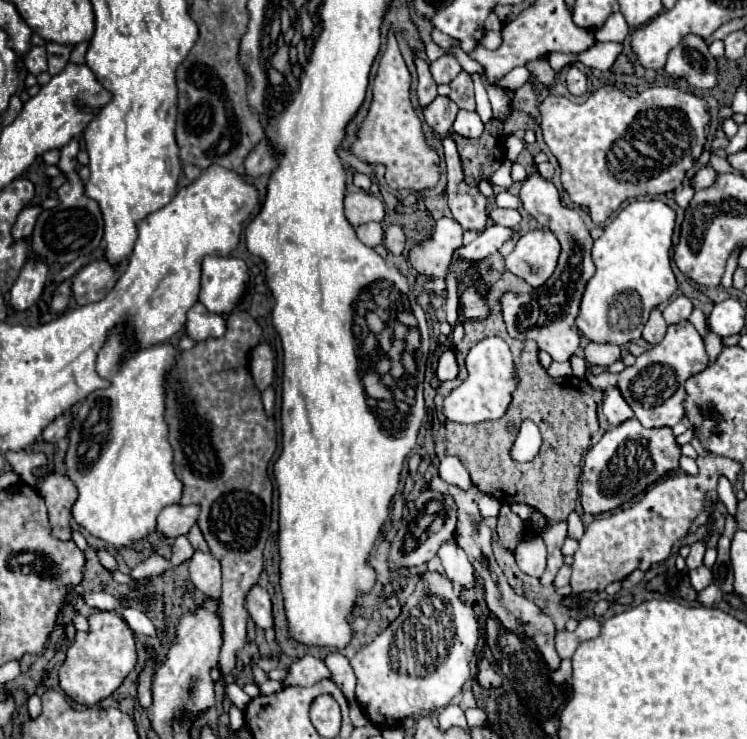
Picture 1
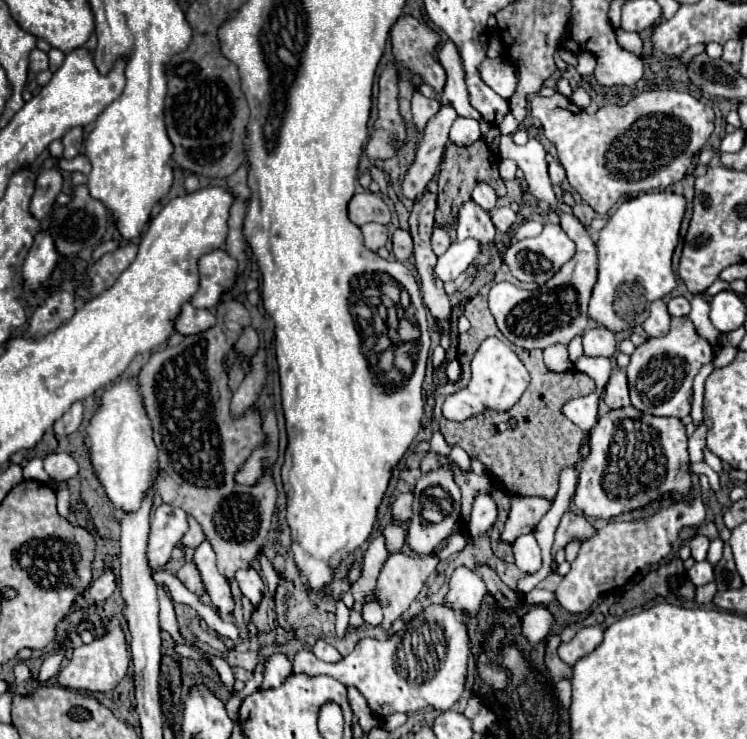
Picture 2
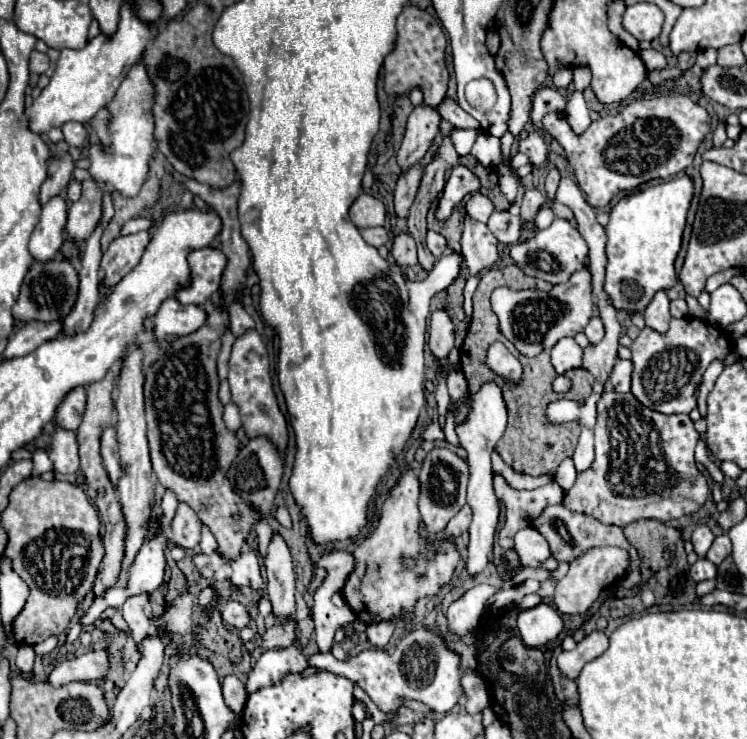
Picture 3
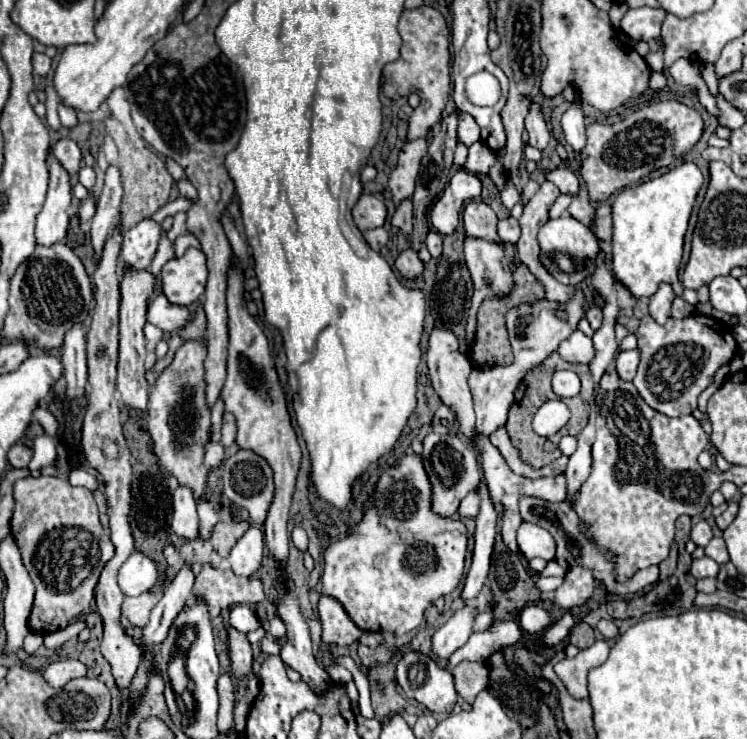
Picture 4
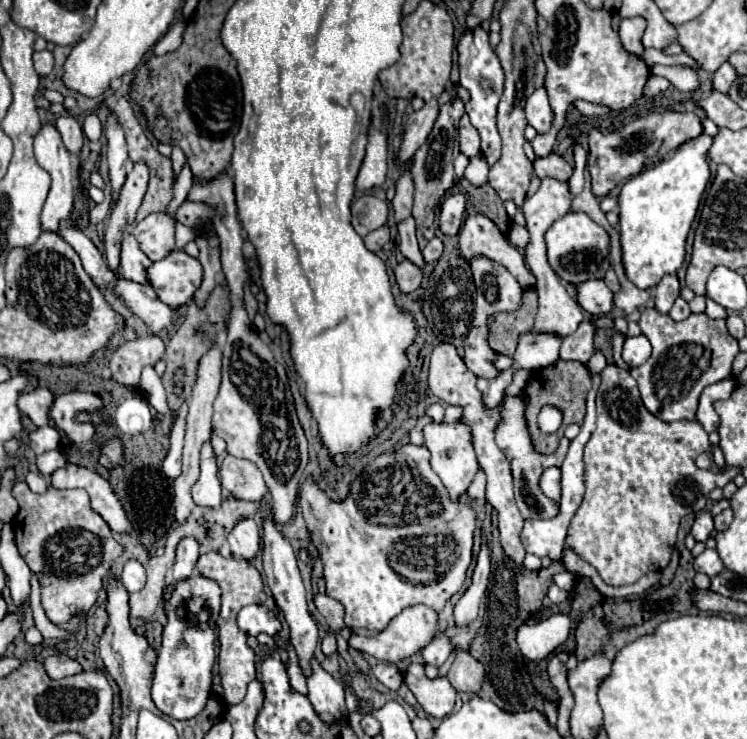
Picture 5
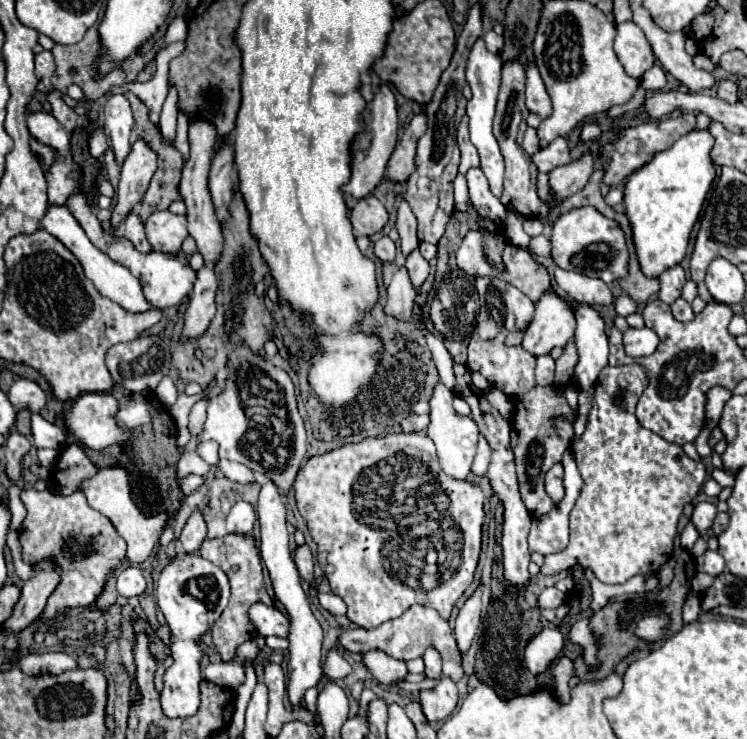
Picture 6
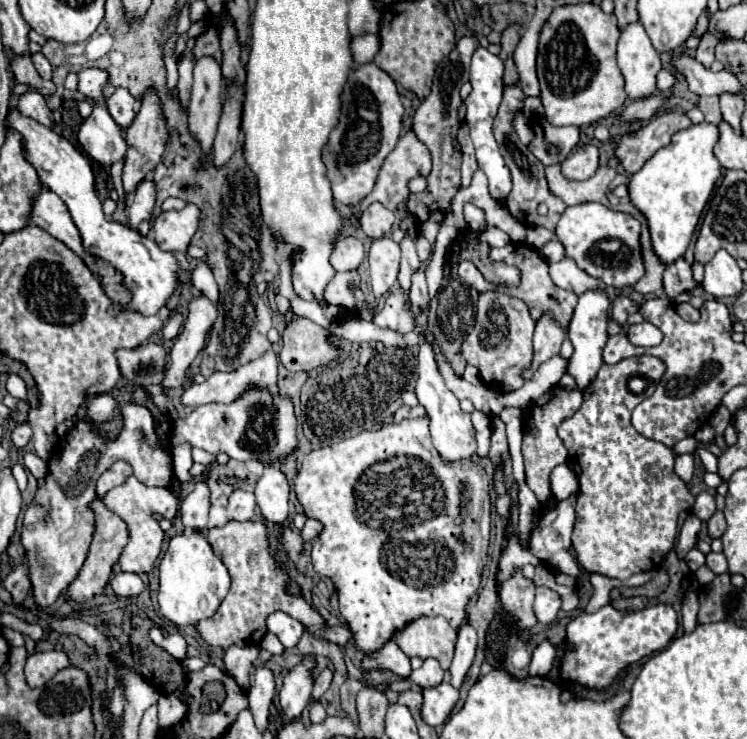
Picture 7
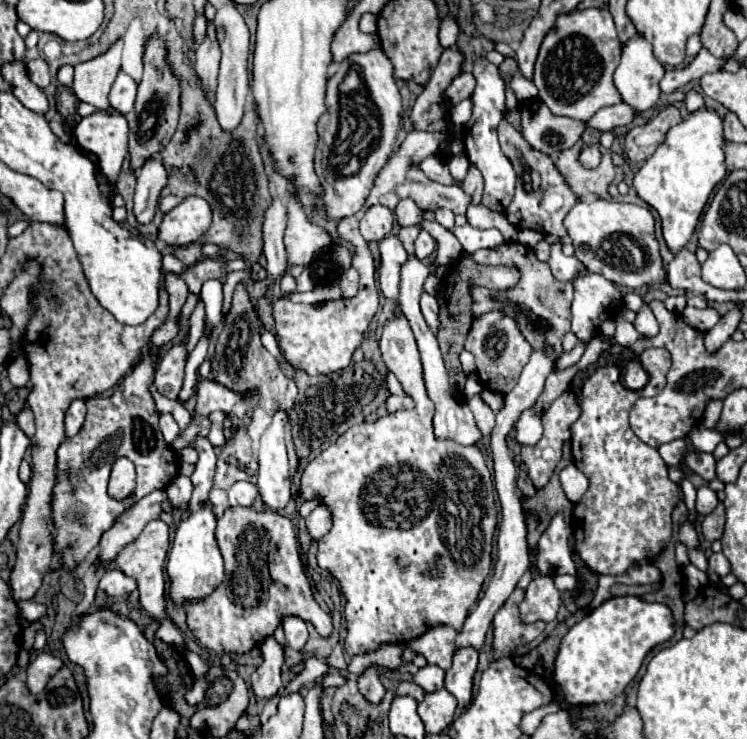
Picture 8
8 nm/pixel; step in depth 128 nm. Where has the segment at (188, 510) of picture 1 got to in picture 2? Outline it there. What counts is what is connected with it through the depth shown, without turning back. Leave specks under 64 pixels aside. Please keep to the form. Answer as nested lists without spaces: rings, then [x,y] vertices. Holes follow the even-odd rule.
[[[170,504],[156,508],[150,522],[150,540],[146,552],[148,568],[152,574],[156,574],[170,560],[170,552],[188,530],[186,516],[188,514],[184,510]]]

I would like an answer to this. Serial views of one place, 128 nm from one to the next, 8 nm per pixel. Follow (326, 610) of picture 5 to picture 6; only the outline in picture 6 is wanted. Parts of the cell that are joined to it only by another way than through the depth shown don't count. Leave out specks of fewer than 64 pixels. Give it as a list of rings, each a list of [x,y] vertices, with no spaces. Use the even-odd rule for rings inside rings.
[[[318,594],[318,600],[320,600],[320,604],[322,604],[326,610],[330,610],[334,616],[346,614],[346,606],[344,606],[344,602],[342,602],[336,594]]]

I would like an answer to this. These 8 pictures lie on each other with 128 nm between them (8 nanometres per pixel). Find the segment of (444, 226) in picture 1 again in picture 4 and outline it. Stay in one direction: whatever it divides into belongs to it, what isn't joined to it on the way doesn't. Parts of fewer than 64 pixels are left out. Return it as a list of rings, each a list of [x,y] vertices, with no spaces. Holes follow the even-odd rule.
[[[432,230],[426,238],[426,246],[428,246],[432,258],[440,258],[440,254],[442,254],[442,236],[436,230]]]

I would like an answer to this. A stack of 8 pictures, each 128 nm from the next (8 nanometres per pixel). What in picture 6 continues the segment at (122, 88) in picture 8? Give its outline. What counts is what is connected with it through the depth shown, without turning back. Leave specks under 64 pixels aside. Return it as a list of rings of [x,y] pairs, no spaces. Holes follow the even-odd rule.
[[[122,94],[110,96],[104,104],[104,128],[108,130],[118,166],[128,156],[128,146],[132,140],[132,126],[134,126],[134,116],[132,116],[130,102]]]

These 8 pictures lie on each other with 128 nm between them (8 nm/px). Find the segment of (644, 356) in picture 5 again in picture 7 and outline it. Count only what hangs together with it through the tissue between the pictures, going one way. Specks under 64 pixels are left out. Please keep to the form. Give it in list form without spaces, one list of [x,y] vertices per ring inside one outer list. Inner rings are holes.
[[[644,320],[628,328],[628,340],[636,346],[656,346],[662,342],[662,332],[654,324]]]

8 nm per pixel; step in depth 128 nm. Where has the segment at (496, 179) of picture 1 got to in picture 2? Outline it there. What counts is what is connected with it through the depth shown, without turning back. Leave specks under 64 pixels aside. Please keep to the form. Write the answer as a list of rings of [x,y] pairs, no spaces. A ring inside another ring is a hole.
[[[500,160],[500,176],[502,180],[514,180],[516,174],[516,162],[514,160]]]

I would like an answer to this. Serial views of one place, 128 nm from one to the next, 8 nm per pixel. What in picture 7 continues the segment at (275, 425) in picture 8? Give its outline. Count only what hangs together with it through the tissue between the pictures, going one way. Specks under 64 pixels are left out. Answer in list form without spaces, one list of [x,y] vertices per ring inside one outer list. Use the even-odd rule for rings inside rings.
[[[280,462],[264,466],[264,474],[256,484],[256,504],[268,522],[282,524],[288,516],[288,494],[290,486],[282,472]]]

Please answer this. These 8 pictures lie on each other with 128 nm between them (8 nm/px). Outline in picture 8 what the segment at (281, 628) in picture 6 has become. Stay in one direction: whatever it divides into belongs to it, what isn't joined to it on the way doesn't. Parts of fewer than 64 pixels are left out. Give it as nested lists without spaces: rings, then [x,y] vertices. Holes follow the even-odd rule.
[[[288,616],[284,620],[284,634],[286,634],[286,644],[294,650],[302,650],[306,640],[308,640],[308,630],[306,622],[298,616]]]

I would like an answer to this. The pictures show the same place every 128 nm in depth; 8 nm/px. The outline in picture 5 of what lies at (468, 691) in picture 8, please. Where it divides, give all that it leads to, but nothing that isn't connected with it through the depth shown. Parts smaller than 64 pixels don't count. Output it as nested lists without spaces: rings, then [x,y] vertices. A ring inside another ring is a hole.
[[[482,546],[480,554],[478,554],[478,564],[474,568],[472,584],[464,592],[464,596],[458,600],[458,604],[454,606],[454,622],[456,622],[456,626],[470,626],[476,620],[478,608],[480,608],[482,598],[486,594],[488,576],[490,576],[490,550],[486,546]]]

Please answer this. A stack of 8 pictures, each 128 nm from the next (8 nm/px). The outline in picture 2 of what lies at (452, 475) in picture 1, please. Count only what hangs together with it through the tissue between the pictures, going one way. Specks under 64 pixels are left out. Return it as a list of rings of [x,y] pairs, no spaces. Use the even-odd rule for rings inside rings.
[[[454,446],[452,452],[450,452],[446,458],[448,458],[454,466],[458,466],[460,470],[468,470],[468,466],[470,466],[470,456],[468,456],[466,450],[460,448],[460,446]]]

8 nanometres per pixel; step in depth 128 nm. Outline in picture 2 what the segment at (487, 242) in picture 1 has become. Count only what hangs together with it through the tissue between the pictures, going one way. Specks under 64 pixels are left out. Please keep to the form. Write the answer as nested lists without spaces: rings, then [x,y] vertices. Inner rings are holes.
[[[464,240],[464,242],[454,242],[444,256],[438,258],[438,278],[442,282],[452,282],[458,278],[476,258],[476,254],[482,252],[482,246],[476,240]]]

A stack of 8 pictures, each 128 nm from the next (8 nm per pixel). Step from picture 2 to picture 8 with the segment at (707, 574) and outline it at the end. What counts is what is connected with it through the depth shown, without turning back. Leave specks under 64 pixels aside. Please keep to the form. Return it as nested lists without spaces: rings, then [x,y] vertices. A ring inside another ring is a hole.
[[[722,552],[712,554],[708,558],[708,570],[716,572],[718,576],[726,576],[726,574],[730,574],[730,562],[728,562],[728,558]]]

